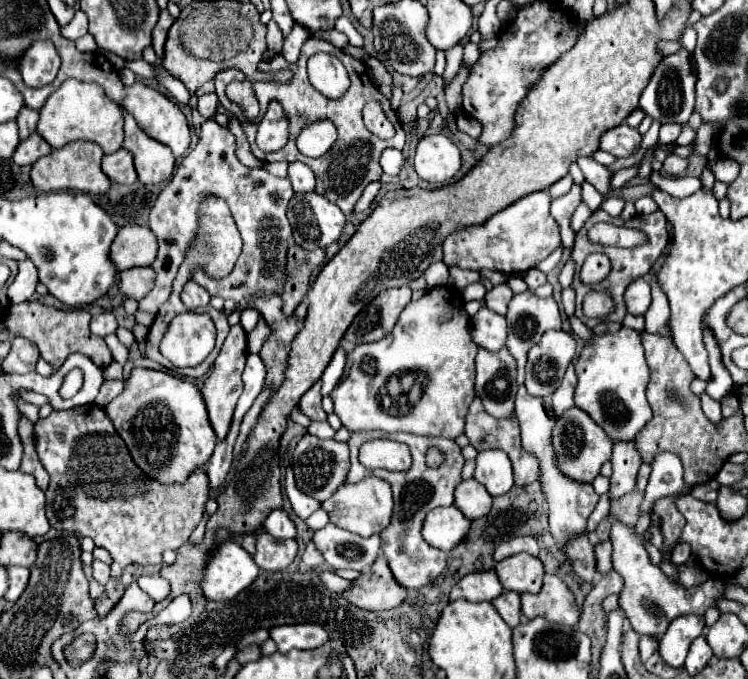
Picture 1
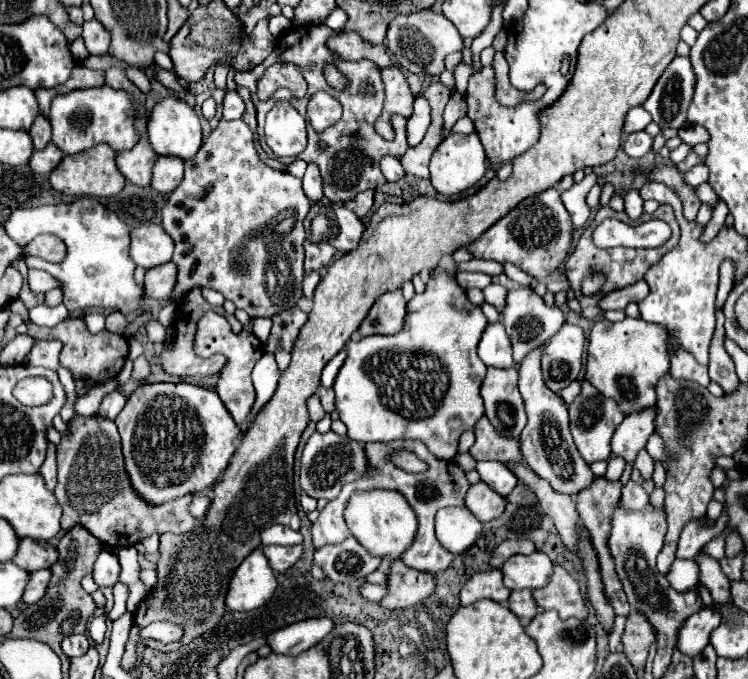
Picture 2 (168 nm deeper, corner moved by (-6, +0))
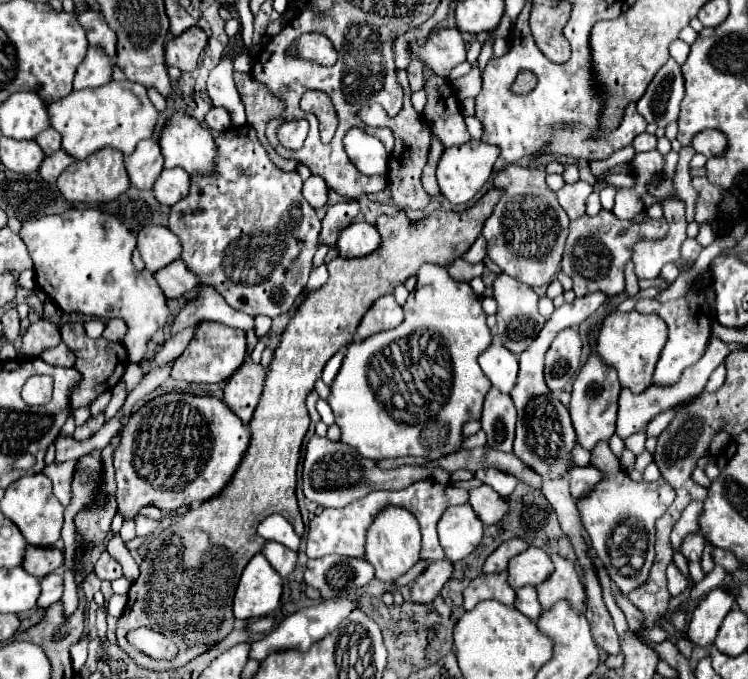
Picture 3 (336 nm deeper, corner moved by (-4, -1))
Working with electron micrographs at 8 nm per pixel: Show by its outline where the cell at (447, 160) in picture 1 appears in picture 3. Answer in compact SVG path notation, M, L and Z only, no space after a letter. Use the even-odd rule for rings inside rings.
M470 140L462 146L446 148L438 162L438 170L436 170L436 178L438 178L442 196L448 198L452 204L464 204L472 200L480 192L480 188L486 184L486 180L490 178L496 158L498 158L498 148L484 144L480 140Z

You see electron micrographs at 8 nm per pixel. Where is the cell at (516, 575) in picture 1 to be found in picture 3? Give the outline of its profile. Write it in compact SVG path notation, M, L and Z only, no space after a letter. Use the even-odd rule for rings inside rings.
M530 546L526 552L510 558L508 562L508 584L518 590L522 586L538 586L554 572L552 560L542 548ZM520 582L520 586L516 586Z

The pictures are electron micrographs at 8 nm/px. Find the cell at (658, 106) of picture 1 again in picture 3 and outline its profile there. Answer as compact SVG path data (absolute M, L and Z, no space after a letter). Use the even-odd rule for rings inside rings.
M668 60L654 80L650 82L646 94L638 100L638 112L660 128L678 120L680 102L684 98L684 78L676 60Z

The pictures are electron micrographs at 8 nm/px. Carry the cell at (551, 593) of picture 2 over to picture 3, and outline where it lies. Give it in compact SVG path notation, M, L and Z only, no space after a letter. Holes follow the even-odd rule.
M558 554L552 556L552 562L554 562L552 576L536 588L542 610L550 610L558 600L568 600L574 606L574 610L584 612L586 594L584 594L584 586L580 582L580 578L574 570L574 564Z

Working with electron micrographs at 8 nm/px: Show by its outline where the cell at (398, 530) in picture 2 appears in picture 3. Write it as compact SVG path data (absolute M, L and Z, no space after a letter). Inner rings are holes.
M384 506L374 522L366 530L366 560L374 566L376 578L380 580L396 580L404 572L408 572L420 560L420 528L418 520L400 506Z

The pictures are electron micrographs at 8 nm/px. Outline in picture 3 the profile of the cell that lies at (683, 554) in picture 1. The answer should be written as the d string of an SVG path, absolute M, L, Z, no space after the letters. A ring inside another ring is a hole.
M694 500L682 512L680 520L676 522L676 526L672 530L672 548L674 548L674 552L680 552L682 538L686 538L686 534L698 532L698 514L702 514L702 506L704 504L700 500Z

